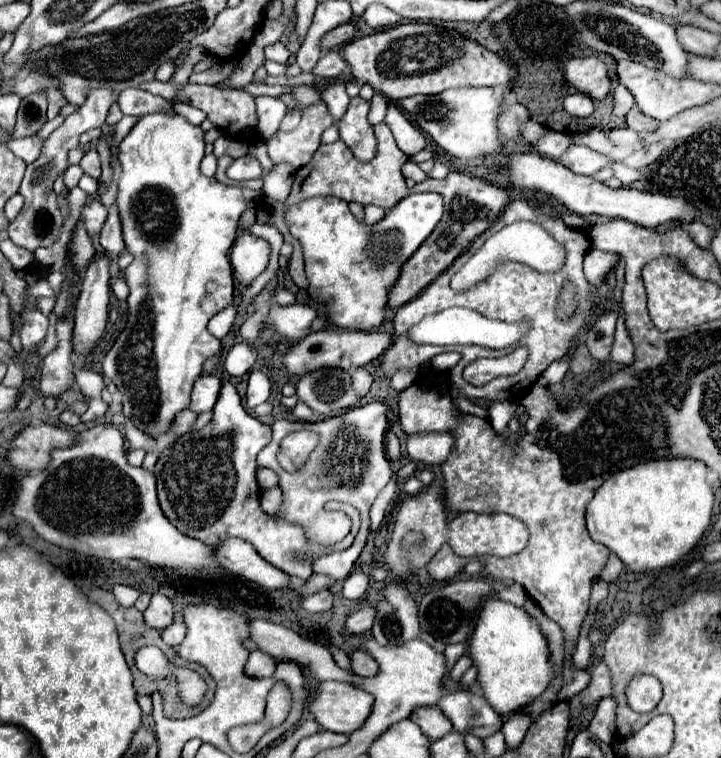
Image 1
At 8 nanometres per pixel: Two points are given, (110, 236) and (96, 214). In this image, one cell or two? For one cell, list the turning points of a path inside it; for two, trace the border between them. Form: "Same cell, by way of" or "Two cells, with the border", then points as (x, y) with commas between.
Two cells, with the border (95, 240), (97, 237), (99, 237), (100, 232), (102, 231), (104, 224), (106, 223), (108, 217), (108, 209)

